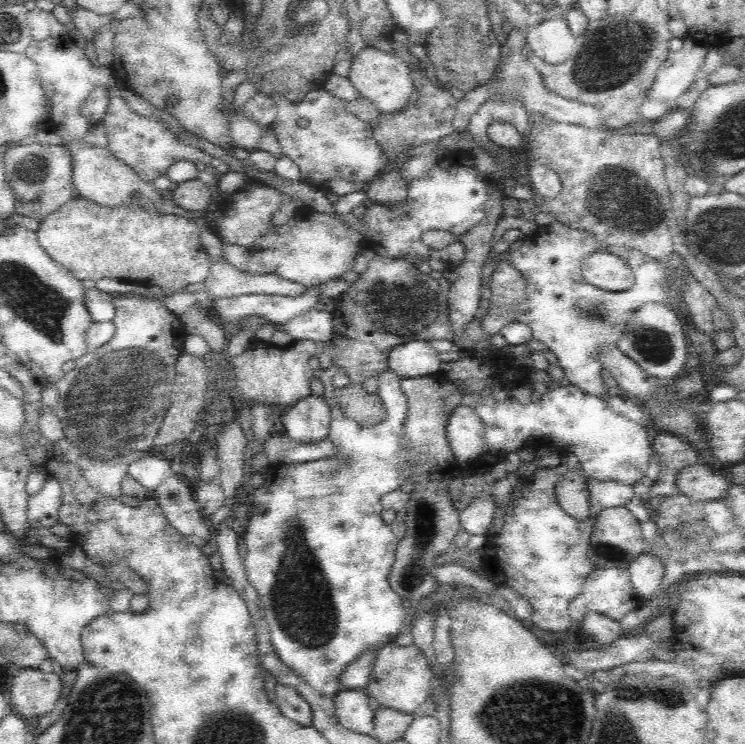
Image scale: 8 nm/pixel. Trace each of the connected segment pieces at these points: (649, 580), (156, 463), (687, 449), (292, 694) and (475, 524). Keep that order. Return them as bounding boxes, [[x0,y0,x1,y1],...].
[[628,552,666,600],[128,456,176,494],[646,434,702,498],[274,684,312,728],[460,488,496,536]]

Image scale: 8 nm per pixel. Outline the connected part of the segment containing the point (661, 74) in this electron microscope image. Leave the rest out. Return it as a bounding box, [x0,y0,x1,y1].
[648,40,708,104]

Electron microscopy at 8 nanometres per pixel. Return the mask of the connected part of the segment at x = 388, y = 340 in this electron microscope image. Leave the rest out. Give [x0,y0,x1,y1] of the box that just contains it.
[330,256,454,426]

